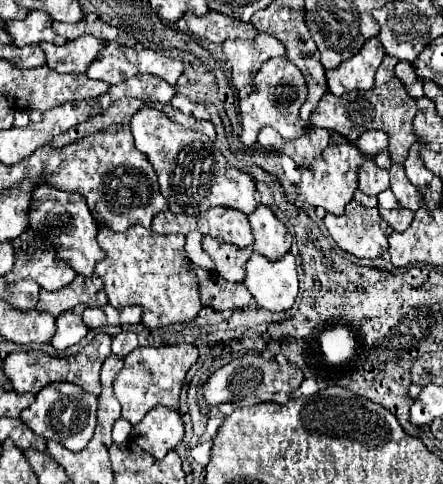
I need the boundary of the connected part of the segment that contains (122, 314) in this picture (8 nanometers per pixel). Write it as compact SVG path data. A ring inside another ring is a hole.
M130 305L130 307L122 307L118 309L118 325L136 325L140 323L140 307Z

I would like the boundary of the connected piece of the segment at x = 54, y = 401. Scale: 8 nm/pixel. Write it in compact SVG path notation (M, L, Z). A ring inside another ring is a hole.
M52 383L52 385L46 385L44 389L40 389L40 393L36 393L36 401L22 411L20 419L40 437L54 439L70 451L82 451L94 435L96 405L98 405L96 395L84 393L84 389L80 389L78 385Z

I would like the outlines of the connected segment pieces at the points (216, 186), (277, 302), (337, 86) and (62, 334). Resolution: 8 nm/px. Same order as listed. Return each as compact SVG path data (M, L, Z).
M148 107L140 109L136 117L132 117L130 127L136 149L152 163L158 175L160 191L168 199L172 213L198 215L216 205L238 209L246 215L256 209L256 181L252 175L230 167L224 155L204 133L184 129L170 121L164 113Z
M254 253L248 263L246 263L246 279L244 285L256 299L256 305L268 311L286 311L294 305L296 295L298 295L298 279L296 279L296 263L294 255L286 253L278 261L268 261L266 257Z
M376 37L368 39L362 45L360 53L344 61L338 69L326 71L328 89L334 95L342 95L352 89L374 89L376 85L374 75L378 65L382 63L382 57L384 57L384 47L380 45L380 41Z
M76 305L74 309L64 311L56 319L56 333L50 341L54 349L64 351L70 345L76 345L88 333L88 327L82 323L82 311L84 309L86 309L86 305Z

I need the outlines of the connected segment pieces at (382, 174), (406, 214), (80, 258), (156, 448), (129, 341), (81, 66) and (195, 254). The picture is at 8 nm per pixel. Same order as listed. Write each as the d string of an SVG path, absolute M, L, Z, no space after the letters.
M364 163L358 171L358 189L366 195L378 195L390 188L389 170L380 169L374 163Z
M378 209L382 219L394 229L394 231L406 231L412 223L412 217L414 217L414 211L408 211L408 209L400 209L400 211L394 211L394 209Z
M38 185L32 193L32 207L28 209L30 229L48 237L56 247L56 259L70 265L78 275L92 277L94 265L104 257L104 251L96 243L98 225L90 215L90 209L80 193L68 193L52 189L52 185Z
M154 407L146 417L132 427L132 441L142 449L152 453L152 457L162 459L170 449L174 449L184 437L184 425L178 411Z
M124 331L124 333L118 333L112 339L112 353L116 353L118 357L126 357L136 345L138 345L136 333L134 331Z
M78 37L58 47L52 43L40 43L46 53L46 65L58 73L84 73L88 63L102 49L102 41L96 37Z
M192 231L190 235L186 235L186 253L188 253L188 257L196 265L202 265L204 269L210 271L212 269L212 259L208 257L208 253L204 253L204 249L200 245L200 239L202 239L202 235L196 233L196 231Z

